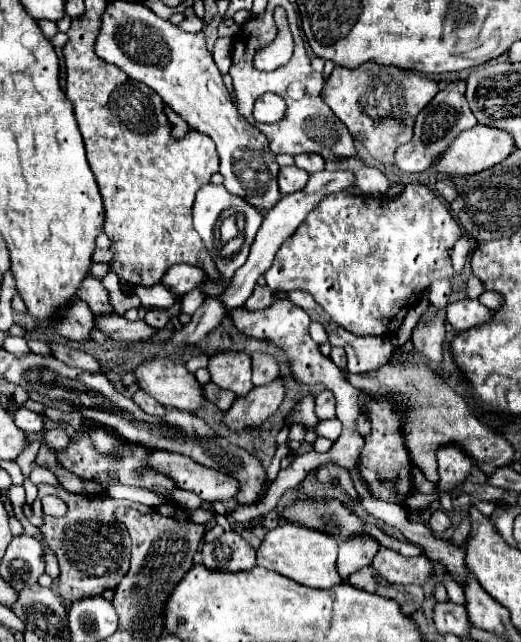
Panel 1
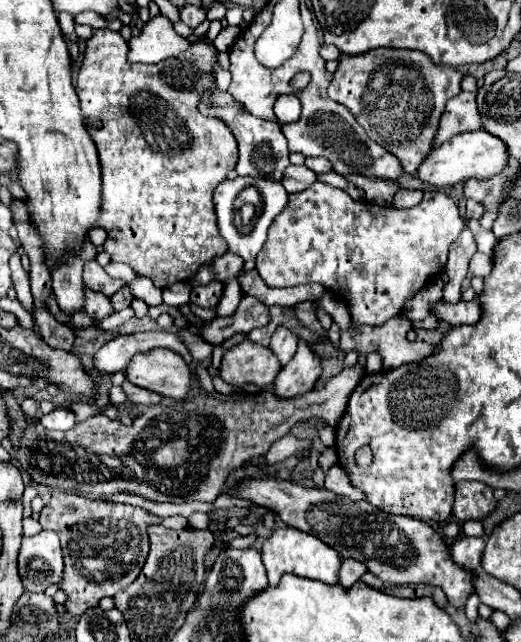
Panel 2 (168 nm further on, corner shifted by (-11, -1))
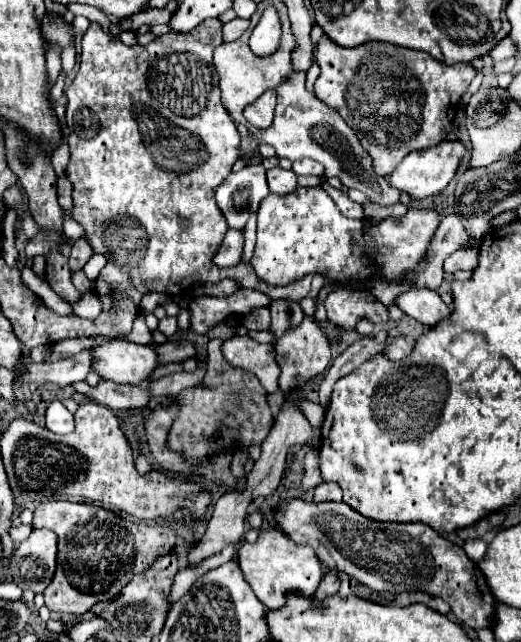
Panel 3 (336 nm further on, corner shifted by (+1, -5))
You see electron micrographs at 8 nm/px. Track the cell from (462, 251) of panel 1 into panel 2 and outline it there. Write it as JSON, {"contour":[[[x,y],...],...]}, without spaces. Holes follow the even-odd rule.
{"contour":[[[468,221],[468,227],[470,227],[470,231],[474,233],[474,241],[476,241],[478,251],[482,251],[482,253],[486,253],[486,255],[492,255],[494,245],[496,245],[494,233],[482,229],[482,225],[480,225],[478,221]]]}

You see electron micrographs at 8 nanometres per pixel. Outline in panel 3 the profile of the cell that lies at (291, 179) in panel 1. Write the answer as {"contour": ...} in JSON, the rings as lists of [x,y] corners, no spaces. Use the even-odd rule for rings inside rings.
{"contour":[[[274,167],[268,171],[268,187],[272,193],[278,193],[278,195],[290,193],[292,189],[296,189],[296,175],[282,167]]]}

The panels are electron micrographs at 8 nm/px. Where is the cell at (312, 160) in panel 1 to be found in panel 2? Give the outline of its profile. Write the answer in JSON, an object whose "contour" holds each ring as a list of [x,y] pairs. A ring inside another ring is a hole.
{"contour":[[[308,157],[306,159],[306,167],[308,169],[312,169],[314,173],[330,173],[332,171],[332,165],[330,165],[330,161],[328,159],[324,159],[324,157]]]}

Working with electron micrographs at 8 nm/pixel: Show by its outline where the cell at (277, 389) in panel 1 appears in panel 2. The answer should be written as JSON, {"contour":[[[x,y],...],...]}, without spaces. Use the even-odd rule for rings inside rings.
{"contour":[[[300,341],[298,351],[292,361],[280,369],[274,379],[274,395],[278,399],[292,399],[308,393],[316,379],[320,377],[320,359],[310,351],[310,347]]]}

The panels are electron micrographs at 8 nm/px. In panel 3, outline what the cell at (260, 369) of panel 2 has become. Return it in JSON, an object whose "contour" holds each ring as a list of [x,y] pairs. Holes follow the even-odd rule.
{"contour":[[[234,335],[232,339],[224,341],[222,353],[230,365],[236,365],[240,369],[248,369],[250,373],[254,373],[268,393],[276,393],[280,389],[278,387],[280,367],[276,361],[274,345],[258,343],[248,335],[244,337]]]}

